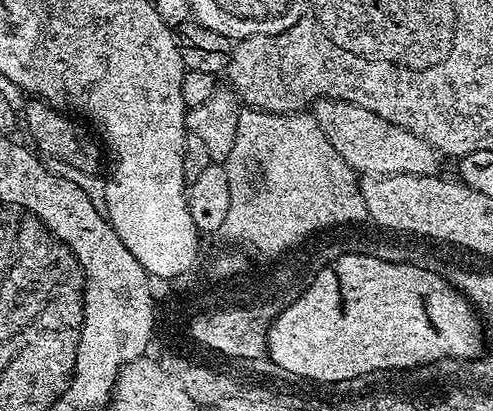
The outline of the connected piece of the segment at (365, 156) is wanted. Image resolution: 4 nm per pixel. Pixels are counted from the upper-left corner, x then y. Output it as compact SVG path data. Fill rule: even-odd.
M321 101L315 105L319 127L332 143L332 149L348 167L359 172L369 172L372 178L386 176L430 176L437 171L437 149L413 132L407 132L396 124L389 123L376 113L357 104Z

